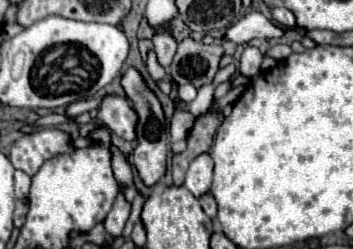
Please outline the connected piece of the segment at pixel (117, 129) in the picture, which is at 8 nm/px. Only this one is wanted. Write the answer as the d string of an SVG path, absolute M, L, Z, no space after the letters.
M106 95L98 105L98 121L124 141L136 139L136 113L132 107L128 107L128 101L124 97Z

